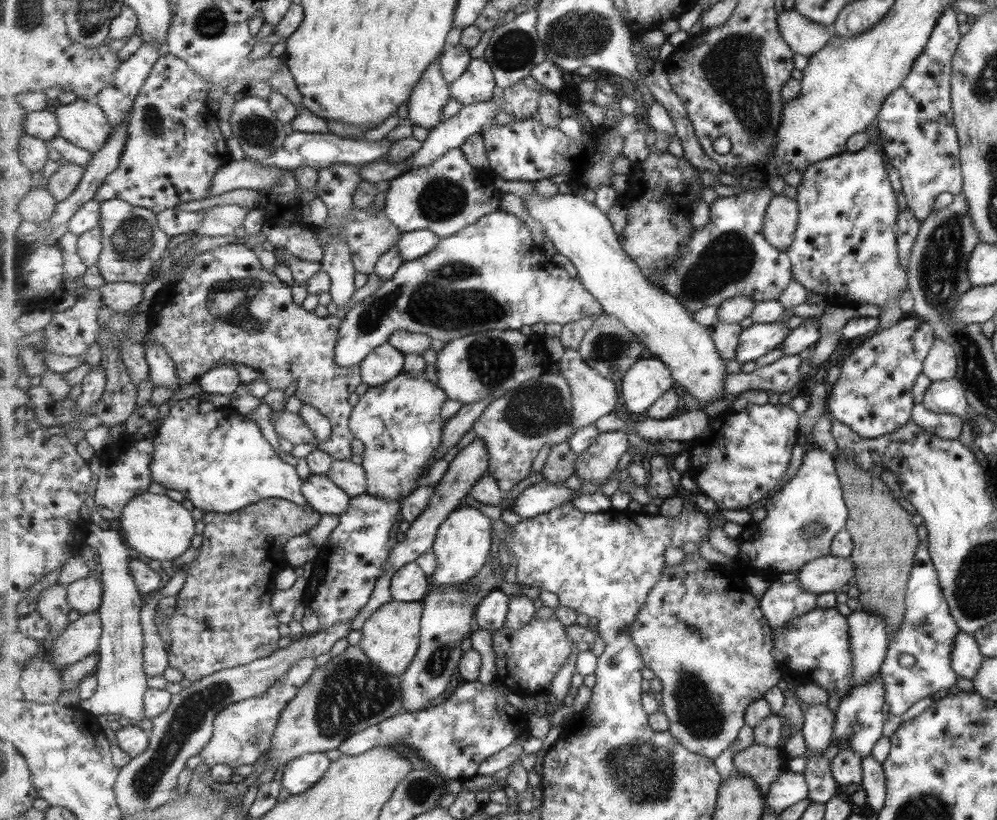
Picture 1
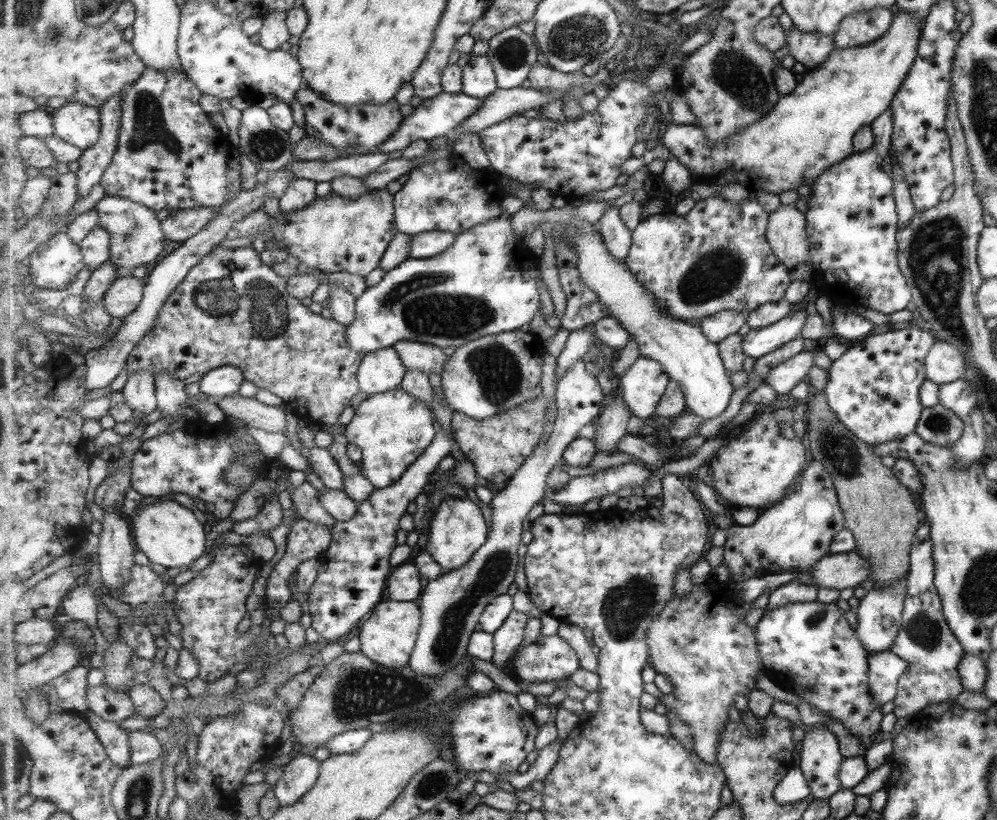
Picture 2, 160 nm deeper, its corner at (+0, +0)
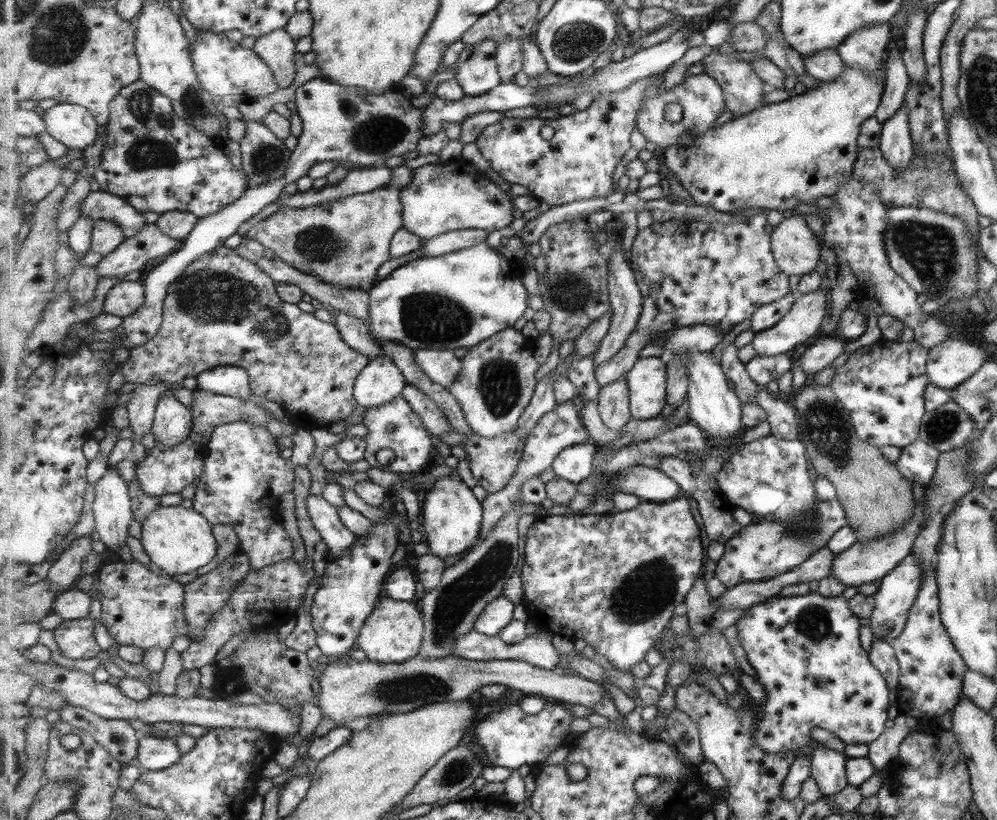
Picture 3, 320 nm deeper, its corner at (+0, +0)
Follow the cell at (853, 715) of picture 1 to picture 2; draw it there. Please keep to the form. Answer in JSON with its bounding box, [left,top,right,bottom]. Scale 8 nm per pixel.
[868,650,907,704]

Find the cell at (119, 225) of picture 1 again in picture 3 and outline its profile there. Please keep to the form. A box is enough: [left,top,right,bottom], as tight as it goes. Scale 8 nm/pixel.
[82,190,147,237]

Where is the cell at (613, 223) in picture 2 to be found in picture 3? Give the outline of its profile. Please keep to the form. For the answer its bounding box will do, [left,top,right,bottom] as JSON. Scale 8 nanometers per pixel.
[590,244,644,368]

